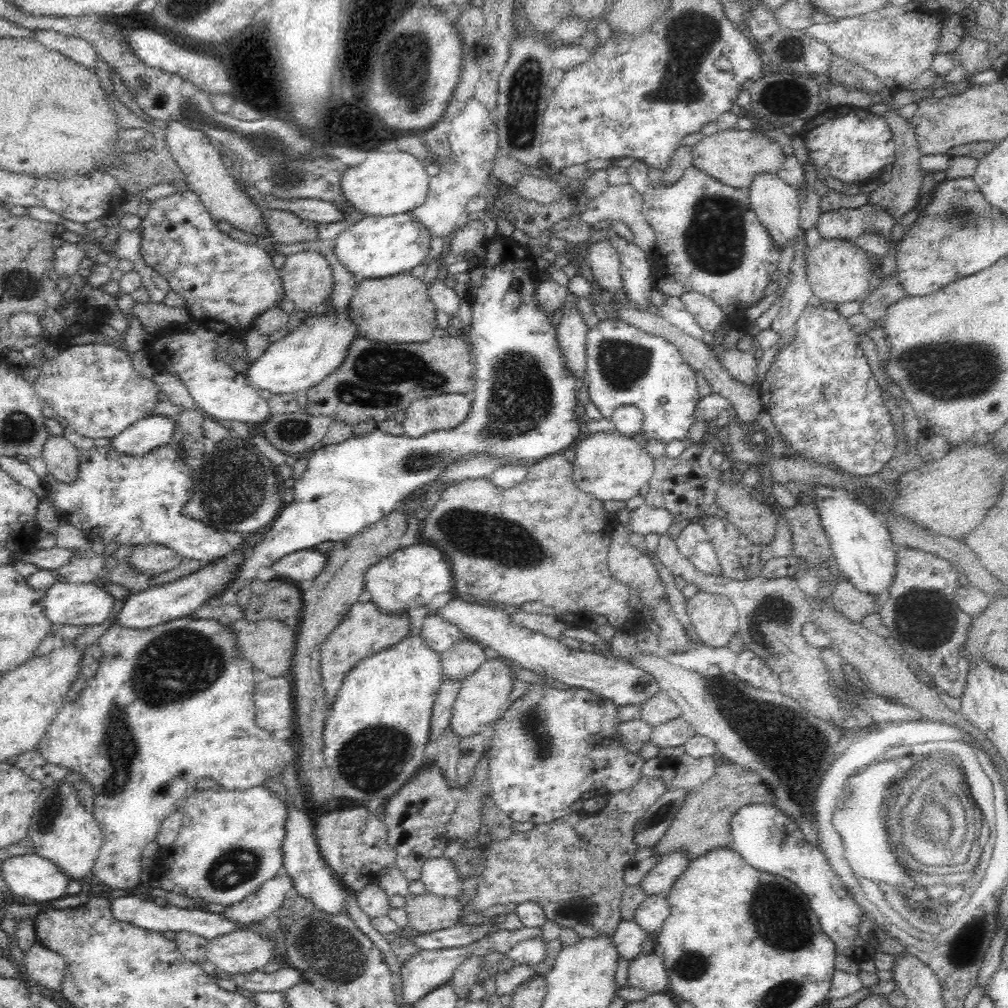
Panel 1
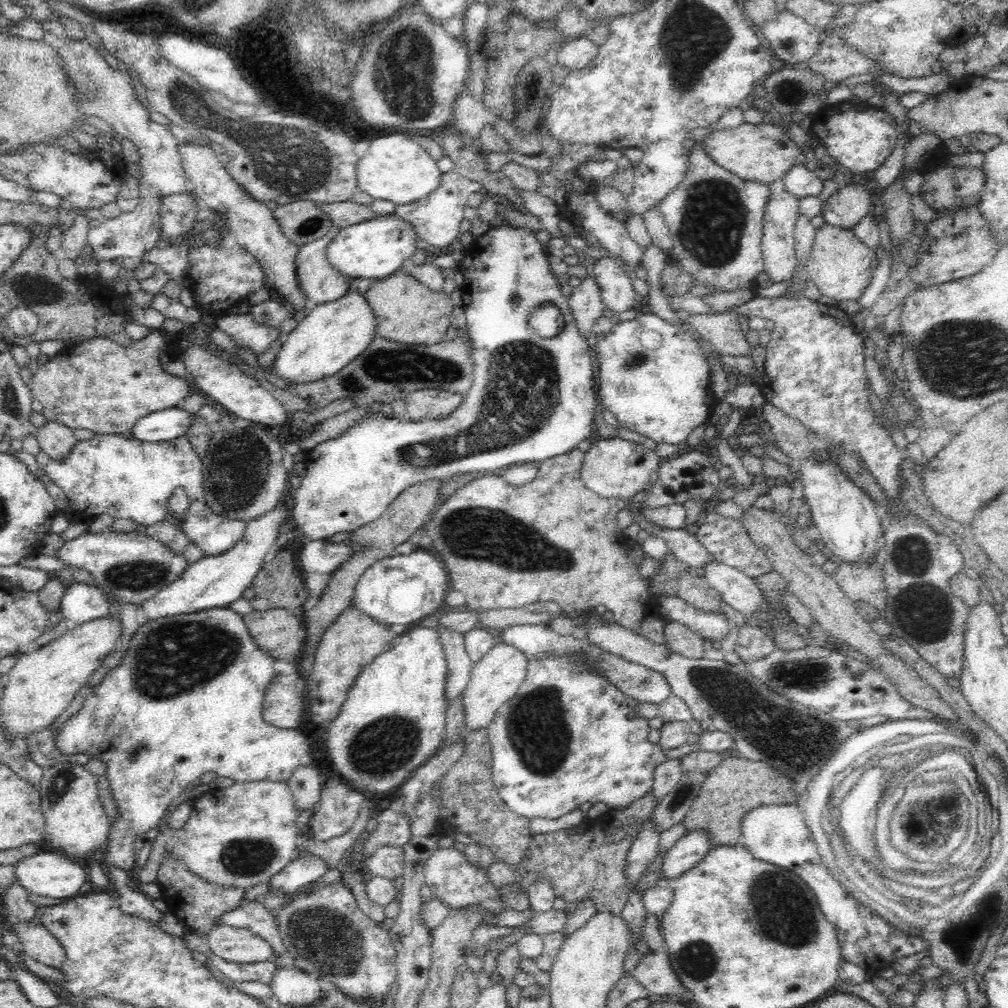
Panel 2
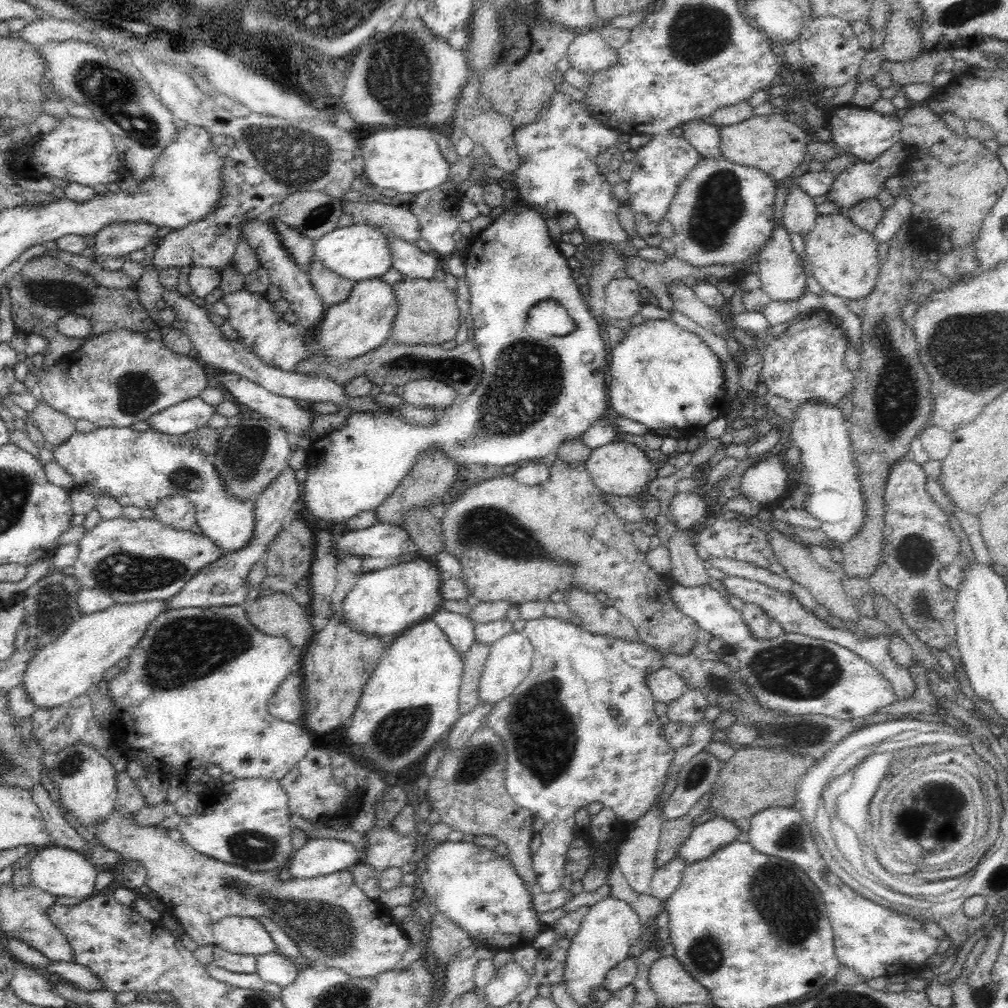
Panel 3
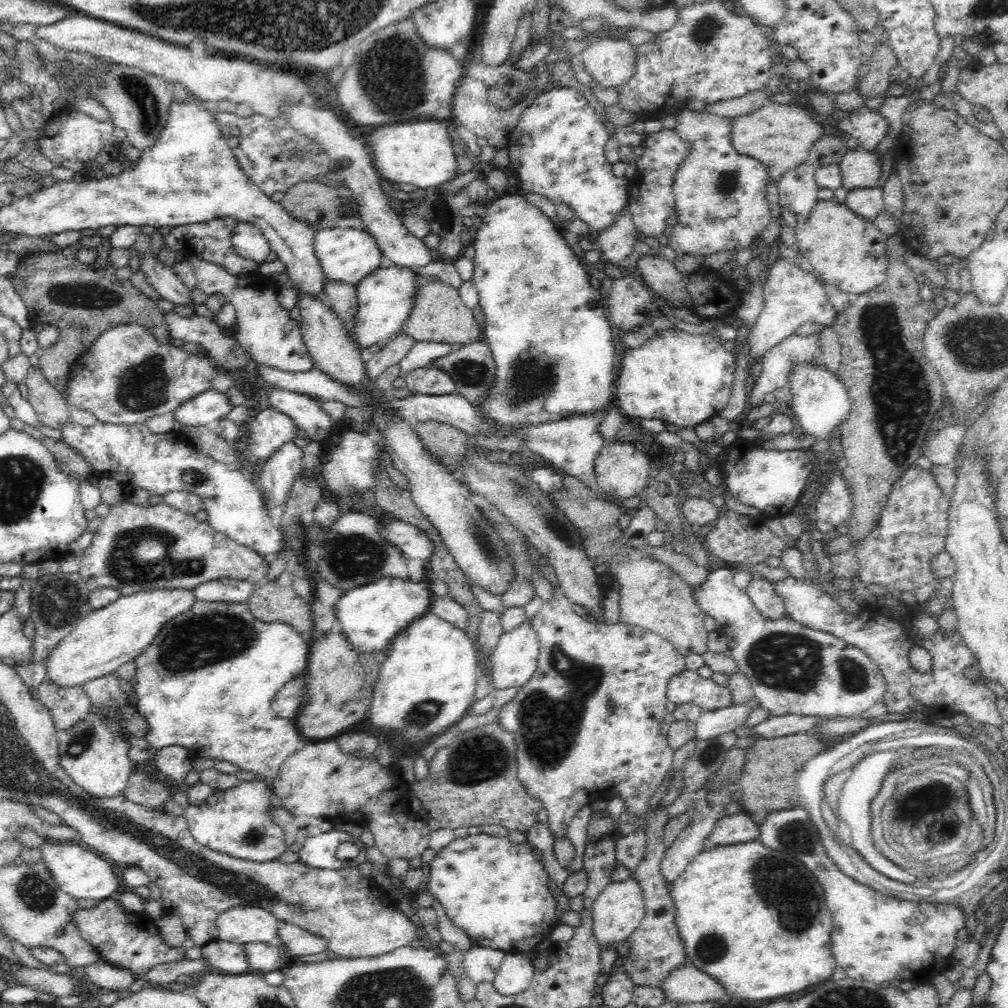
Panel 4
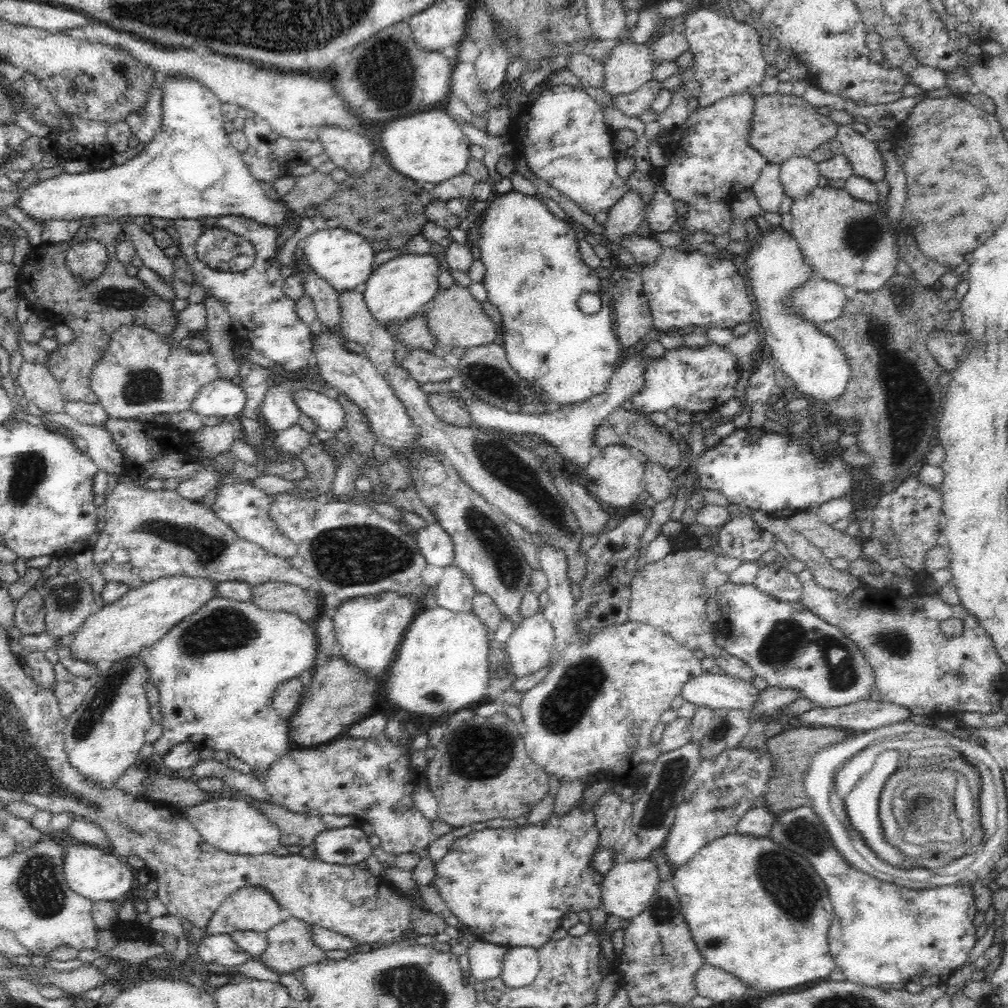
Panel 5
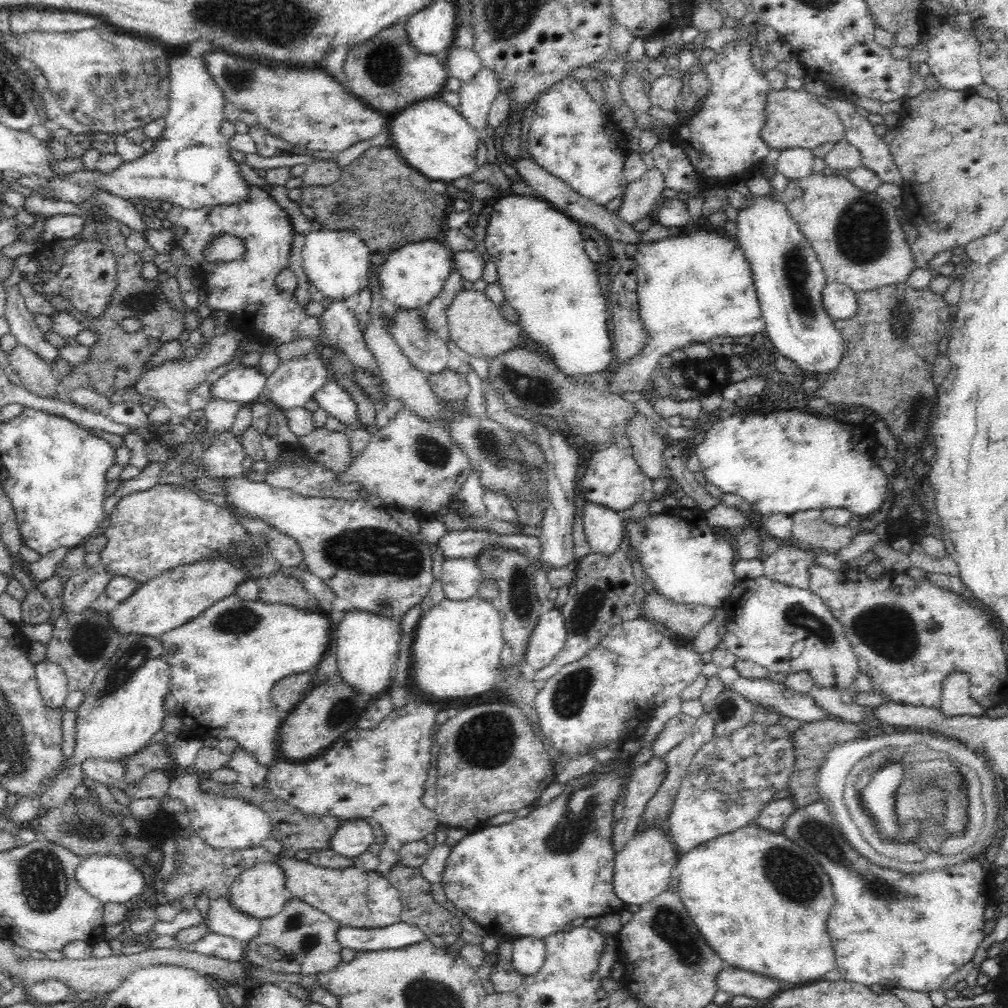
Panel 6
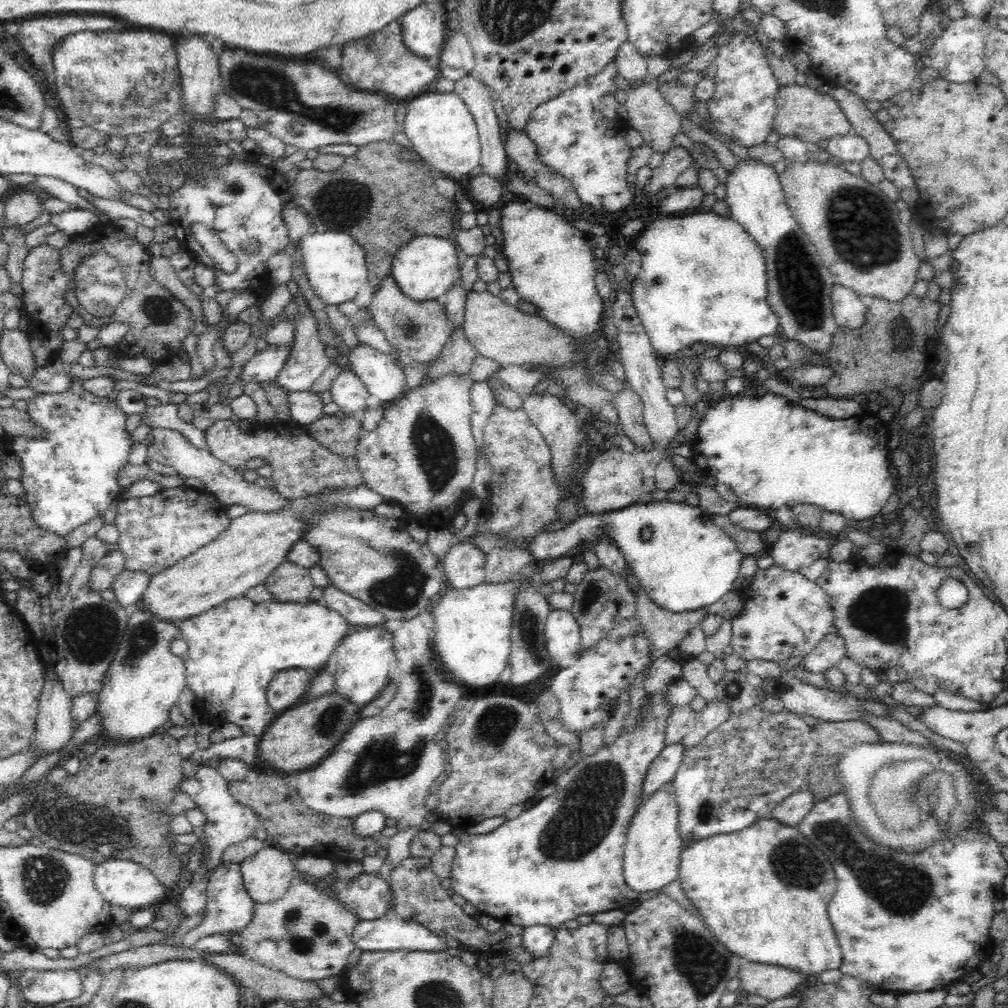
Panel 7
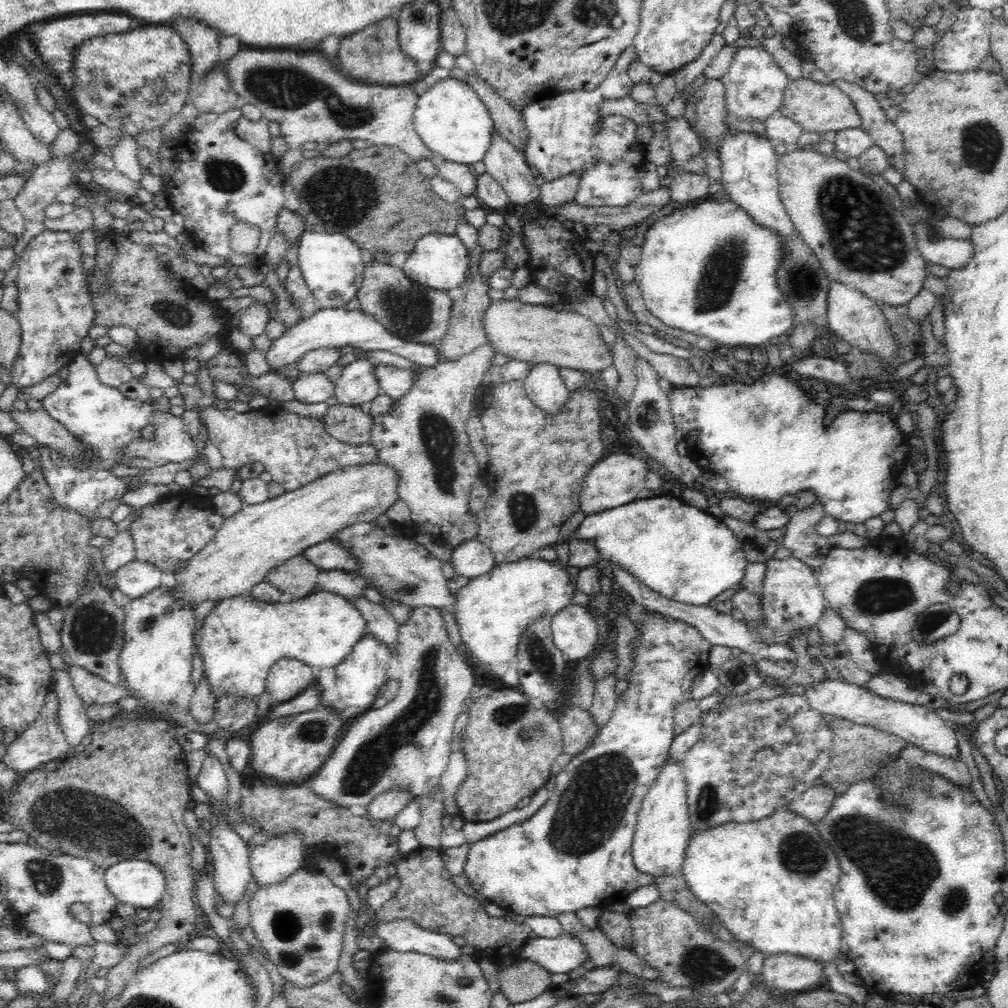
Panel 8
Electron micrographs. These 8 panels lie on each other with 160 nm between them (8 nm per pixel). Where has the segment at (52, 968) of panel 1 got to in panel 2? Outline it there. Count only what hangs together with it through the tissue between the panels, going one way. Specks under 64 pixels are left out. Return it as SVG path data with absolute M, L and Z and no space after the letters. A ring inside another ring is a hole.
M37 916L24 922L10 920L8 929L16 933L22 941L23 952L30 958L50 968L62 968L66 956L64 947L46 930Z

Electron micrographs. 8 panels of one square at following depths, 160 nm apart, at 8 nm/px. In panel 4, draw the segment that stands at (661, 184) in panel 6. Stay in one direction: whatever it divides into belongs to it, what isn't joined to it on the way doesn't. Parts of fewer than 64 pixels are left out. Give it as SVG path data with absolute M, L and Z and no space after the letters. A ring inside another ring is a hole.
M626 206L616 220L599 232L594 244L601 255L603 263L613 264L618 267L624 258L628 258L634 250L638 234L633 223L630 207Z

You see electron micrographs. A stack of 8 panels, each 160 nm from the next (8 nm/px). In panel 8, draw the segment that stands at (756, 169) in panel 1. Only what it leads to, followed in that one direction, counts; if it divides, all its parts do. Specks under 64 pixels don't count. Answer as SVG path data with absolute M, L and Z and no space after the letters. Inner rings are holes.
M800 77L790 81L784 92L782 107L778 110L784 117L790 117L802 131L822 134L822 132L838 132L848 128L858 129L862 126L862 119L858 117L854 103L850 97L834 87L832 82L825 79L821 82L811 77Z

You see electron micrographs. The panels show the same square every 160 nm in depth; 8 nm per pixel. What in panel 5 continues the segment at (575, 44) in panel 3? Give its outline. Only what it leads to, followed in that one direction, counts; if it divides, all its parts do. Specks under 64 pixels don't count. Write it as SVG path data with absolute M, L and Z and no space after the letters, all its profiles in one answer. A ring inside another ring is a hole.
M634 42L617 44L600 62L604 67L602 89L612 96L639 90L652 80L652 72L657 64L649 44Z

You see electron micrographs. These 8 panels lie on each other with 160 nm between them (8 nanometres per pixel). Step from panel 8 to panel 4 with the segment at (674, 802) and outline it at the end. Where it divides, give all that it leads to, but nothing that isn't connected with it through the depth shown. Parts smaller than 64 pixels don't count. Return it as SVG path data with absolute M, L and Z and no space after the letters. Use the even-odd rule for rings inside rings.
M626 878L620 882L610 882L593 902L592 918L595 941L599 950L604 948L616 948L616 944L626 942L630 934L638 928L638 924L645 915L645 898L642 887L634 878Z

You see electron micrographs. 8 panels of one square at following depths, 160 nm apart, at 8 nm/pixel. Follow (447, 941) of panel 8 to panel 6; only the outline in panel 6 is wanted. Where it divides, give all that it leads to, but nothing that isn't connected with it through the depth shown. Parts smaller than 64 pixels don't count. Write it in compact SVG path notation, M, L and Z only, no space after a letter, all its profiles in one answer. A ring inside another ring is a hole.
M396 922L384 928L352 928L341 926L336 933L336 942L341 948L360 951L377 951L404 948L426 939L423 930L405 922Z

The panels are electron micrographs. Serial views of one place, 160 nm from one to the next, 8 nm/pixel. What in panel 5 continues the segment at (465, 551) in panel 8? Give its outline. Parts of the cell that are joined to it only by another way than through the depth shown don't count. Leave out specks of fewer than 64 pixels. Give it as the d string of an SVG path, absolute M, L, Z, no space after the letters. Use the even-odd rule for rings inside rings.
M456 566L444 567L444 574L435 592L438 607L456 613L473 611L473 599L477 592L468 576Z

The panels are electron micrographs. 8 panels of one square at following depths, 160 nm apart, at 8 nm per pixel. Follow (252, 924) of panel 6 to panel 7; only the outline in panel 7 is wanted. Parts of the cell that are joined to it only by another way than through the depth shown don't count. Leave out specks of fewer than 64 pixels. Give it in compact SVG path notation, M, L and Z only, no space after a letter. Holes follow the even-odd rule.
M228 862L220 864L214 868L214 872L209 877L207 884L207 903L203 920L195 928L190 929L180 940L182 947L192 947L193 944L213 934L232 934L242 932L254 918L255 902L244 888L243 878L240 870L240 863Z

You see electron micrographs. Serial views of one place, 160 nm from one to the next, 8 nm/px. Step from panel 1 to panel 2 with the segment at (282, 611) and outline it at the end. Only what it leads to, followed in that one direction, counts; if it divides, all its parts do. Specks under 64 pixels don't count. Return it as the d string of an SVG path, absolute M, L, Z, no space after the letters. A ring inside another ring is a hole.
M290 542L286 548L282 548L276 558L263 572L260 572L251 586L254 587L254 596L251 598L251 604L254 610L266 611L271 609L293 609L303 606L308 598L308 589L306 588L304 575L298 567L298 552L302 550L302 545Z

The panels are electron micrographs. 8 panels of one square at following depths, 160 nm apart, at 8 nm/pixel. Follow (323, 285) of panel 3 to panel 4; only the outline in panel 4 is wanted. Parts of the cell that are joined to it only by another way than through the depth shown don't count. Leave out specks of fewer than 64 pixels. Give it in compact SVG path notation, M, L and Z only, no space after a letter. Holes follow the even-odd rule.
M326 278L321 300L338 315L347 327L351 325L354 315L358 312L357 285L330 281Z

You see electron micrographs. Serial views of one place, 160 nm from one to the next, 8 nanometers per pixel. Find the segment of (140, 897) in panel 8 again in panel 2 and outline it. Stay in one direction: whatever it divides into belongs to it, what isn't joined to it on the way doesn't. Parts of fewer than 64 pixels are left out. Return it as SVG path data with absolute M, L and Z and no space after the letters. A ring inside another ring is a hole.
M43 848L38 853L19 860L14 868L15 882L20 882L29 894L48 896L48 898L69 899L75 897L81 894L79 892L80 886L89 880L89 875L86 875L82 863L76 862L64 854L56 854Z

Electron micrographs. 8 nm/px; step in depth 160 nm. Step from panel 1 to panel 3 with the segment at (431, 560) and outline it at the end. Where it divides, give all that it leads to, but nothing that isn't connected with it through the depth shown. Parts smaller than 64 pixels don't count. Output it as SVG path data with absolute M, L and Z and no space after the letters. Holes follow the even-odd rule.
M415 556L412 561L394 564L385 570L364 573L344 598L342 619L352 629L378 637L400 634L431 619L444 602L441 587L444 575L430 560Z

